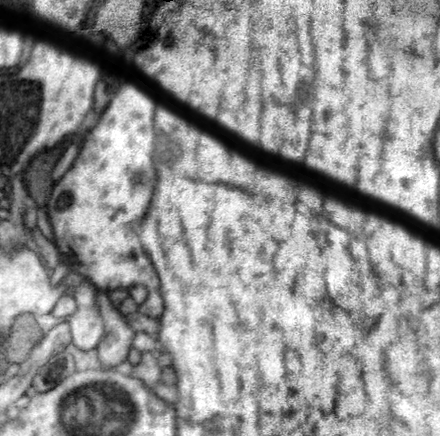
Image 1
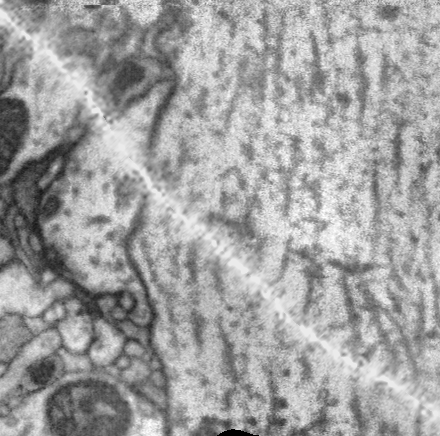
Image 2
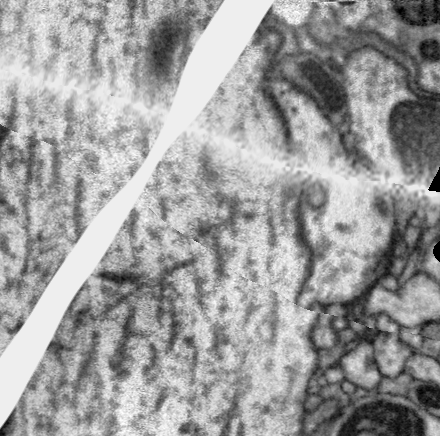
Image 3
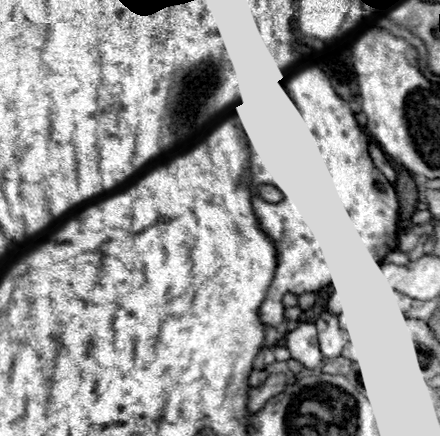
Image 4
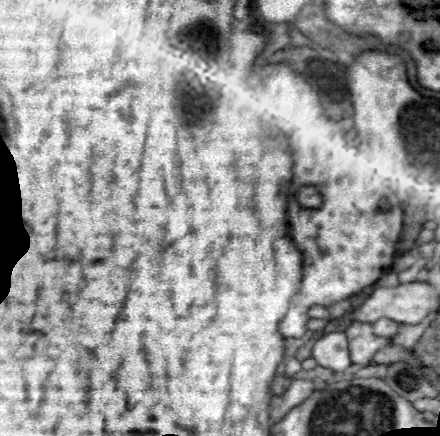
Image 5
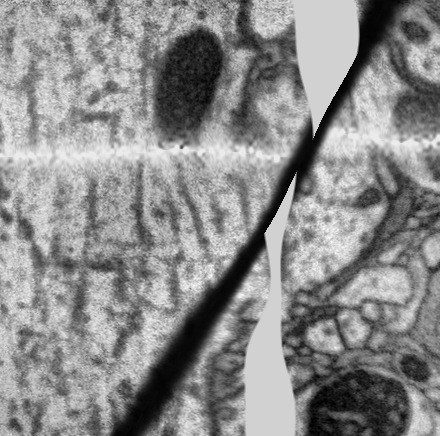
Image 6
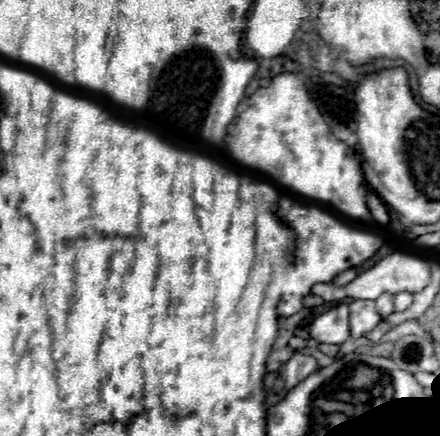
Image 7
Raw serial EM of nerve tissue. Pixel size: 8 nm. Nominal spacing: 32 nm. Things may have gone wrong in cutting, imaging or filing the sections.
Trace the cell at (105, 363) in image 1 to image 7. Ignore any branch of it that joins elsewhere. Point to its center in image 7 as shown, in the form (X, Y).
(332, 328)

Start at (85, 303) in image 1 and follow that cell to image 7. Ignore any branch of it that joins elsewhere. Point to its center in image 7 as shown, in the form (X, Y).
(364, 314)

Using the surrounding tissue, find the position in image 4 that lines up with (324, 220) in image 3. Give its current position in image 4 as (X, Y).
(287, 214)

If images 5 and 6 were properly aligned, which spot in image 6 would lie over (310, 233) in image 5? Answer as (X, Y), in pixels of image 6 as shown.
(296, 216)

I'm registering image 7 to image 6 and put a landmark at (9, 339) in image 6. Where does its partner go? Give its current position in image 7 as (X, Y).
(6, 325)

